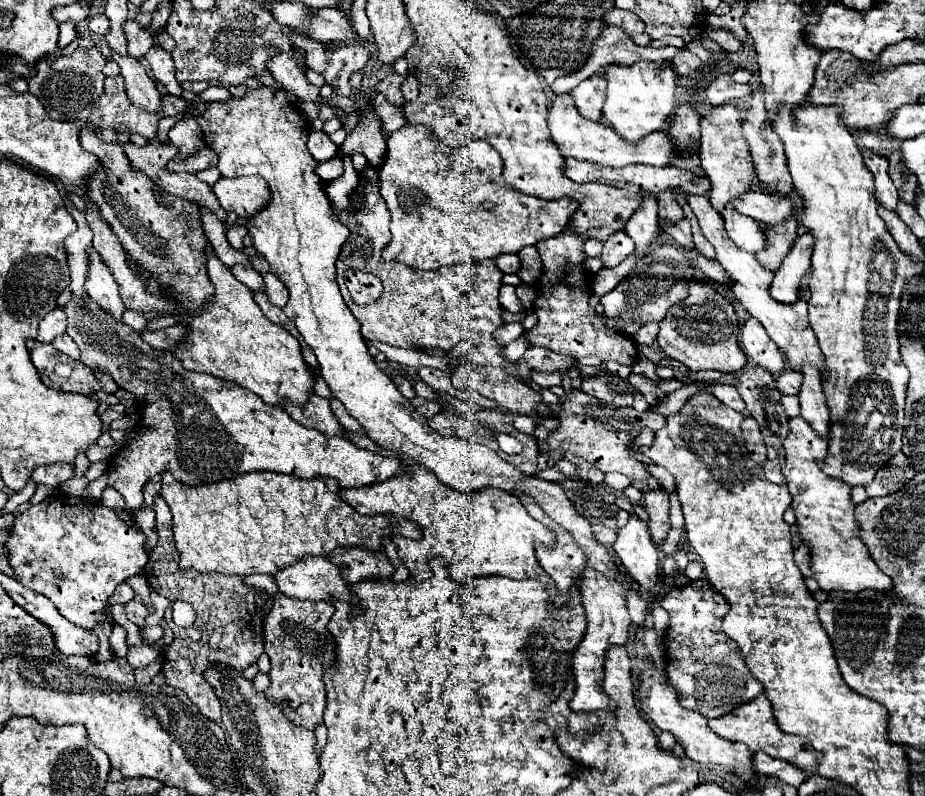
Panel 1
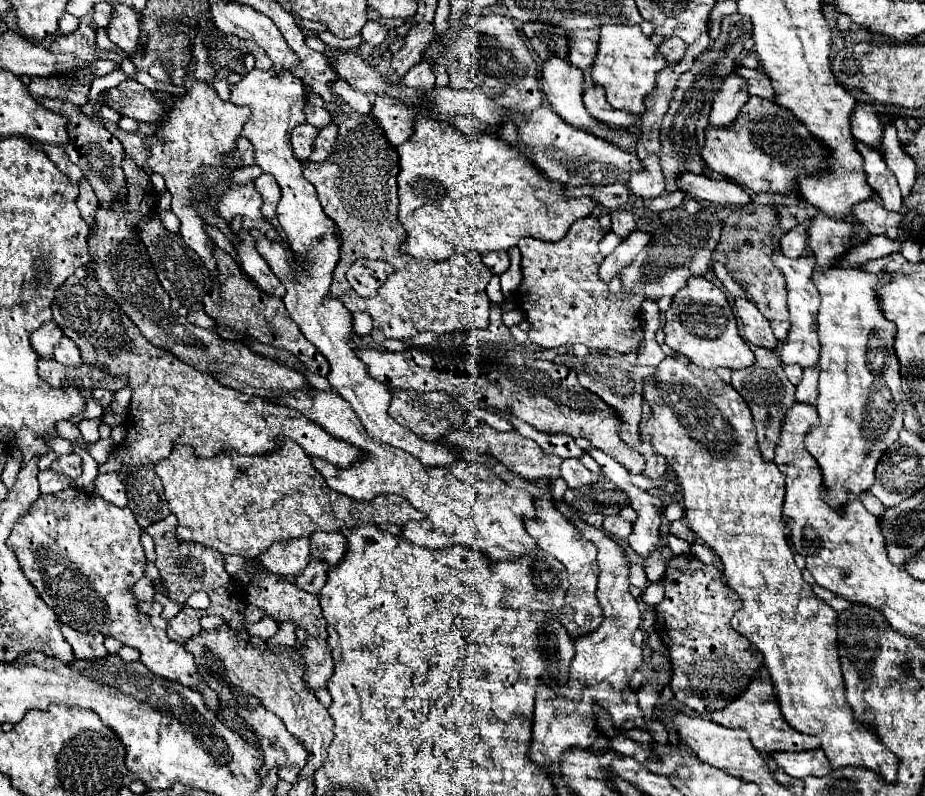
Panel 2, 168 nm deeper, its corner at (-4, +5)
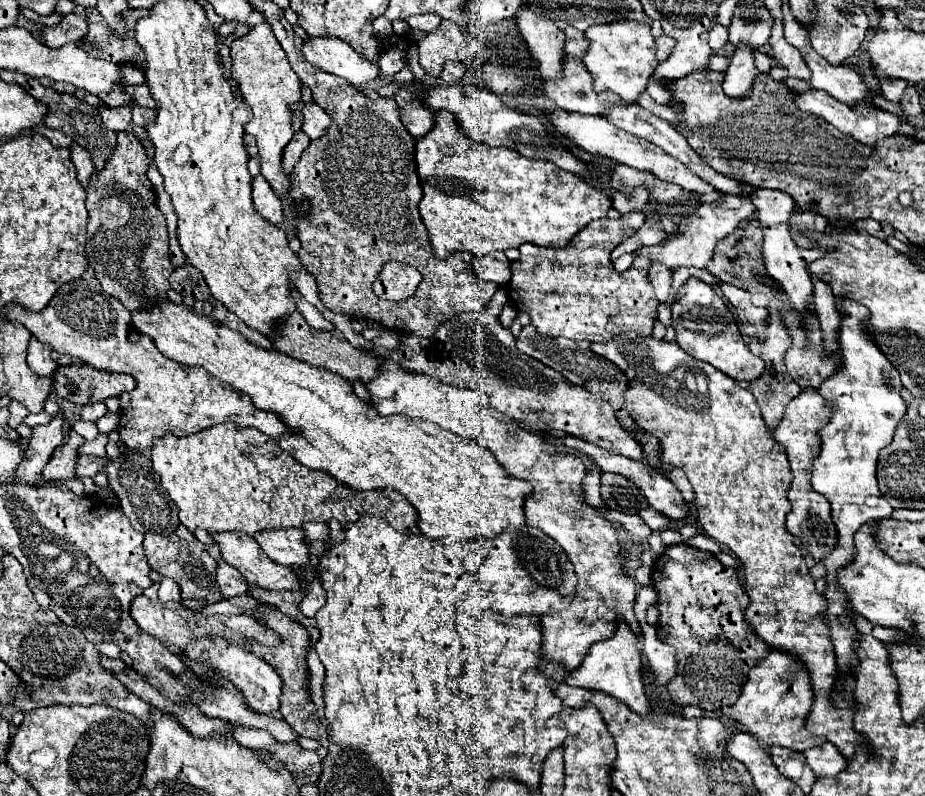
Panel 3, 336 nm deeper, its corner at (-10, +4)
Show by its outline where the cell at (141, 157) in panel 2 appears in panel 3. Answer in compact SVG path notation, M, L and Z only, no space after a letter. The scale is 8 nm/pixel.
M101 106L98 108L102 122L109 130L113 130L113 132L123 130L123 132L132 133L140 141L149 139L144 128L133 124L131 107L121 106L121 108L107 108L107 106Z

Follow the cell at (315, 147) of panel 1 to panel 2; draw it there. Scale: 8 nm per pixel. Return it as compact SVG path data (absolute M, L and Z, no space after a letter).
M307 123L299 125L297 129L293 129L291 145L293 145L293 151L297 153L297 157L307 159L313 153L313 145L315 145L317 133L319 133L319 129L313 127L313 125L307 125Z

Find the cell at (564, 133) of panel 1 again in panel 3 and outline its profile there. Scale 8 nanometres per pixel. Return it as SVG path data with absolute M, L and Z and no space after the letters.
M529 8L519 10L515 14L515 20L519 24L519 30L533 52L533 56L539 58L541 76L543 78L559 78L563 70L563 56L565 56L565 34L557 28L557 24L541 16L539 12L533 12Z

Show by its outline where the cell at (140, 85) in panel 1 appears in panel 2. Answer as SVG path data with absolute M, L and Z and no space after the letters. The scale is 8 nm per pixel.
M115 5L115 15L107 27L109 39L125 53L135 55L139 41L139 13L127 5Z

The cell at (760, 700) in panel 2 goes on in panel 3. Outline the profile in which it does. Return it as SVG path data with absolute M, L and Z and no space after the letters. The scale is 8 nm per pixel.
M771 650L767 658L759 660L749 670L741 696L735 700L735 704L723 708L723 712L735 722L743 724L747 732L753 734L763 744L767 746L777 744L803 752L825 742L825 738L819 738L805 728L811 706L813 706L813 686L805 664L799 662L799 658L791 656L789 652Z

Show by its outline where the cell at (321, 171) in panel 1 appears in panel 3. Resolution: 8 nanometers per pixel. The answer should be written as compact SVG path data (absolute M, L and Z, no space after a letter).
M307 102L303 108L301 108L301 114L303 114L303 124L301 128L305 130L305 134L315 140L319 136L323 136L323 130L331 124L331 118L325 114L323 108L319 108L315 102Z

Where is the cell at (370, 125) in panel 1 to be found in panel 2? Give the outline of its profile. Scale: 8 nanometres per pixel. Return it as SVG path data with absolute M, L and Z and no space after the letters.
M377 95L373 101L373 107L371 107L371 117L379 123L385 139L393 147L407 141L409 133L413 133L415 115L411 111L407 111L405 105L395 97Z

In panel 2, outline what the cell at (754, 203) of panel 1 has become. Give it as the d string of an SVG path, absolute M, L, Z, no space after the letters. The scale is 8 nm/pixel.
M681 173L677 179L679 187L687 193L691 193L699 201L707 201L709 205L721 205L721 207L743 207L751 205L753 197L747 193L745 187L737 185L731 179L709 179L705 175L695 173Z

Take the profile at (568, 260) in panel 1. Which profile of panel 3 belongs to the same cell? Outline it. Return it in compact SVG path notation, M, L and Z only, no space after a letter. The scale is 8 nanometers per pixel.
M639 212L625 214L617 220L593 220L559 250L523 244L519 248L519 260L511 262L513 276L509 280L509 296L513 304L531 316L531 324L537 326L539 334L551 338L565 336L571 340L607 342L607 338L625 330L651 334L655 308L659 304L647 280L651 262L637 258L623 274L619 274L611 262L613 248L635 234L643 222L645 214Z

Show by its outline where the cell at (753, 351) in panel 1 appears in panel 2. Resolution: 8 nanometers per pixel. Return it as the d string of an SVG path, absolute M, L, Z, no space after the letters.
M735 299L735 307L737 307L737 315L741 319L745 341L755 347L775 349L777 339L773 335L771 321L763 317L763 313L755 307L755 303L751 303L747 299Z

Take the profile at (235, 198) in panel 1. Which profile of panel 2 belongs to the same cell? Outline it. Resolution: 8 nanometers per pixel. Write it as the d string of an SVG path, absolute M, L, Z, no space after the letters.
M263 173L259 179L253 181L253 185L257 191L261 191L261 197L263 197L263 209L261 209L263 217L273 219L277 205L279 205L279 199L281 199L281 189L279 189L275 177Z

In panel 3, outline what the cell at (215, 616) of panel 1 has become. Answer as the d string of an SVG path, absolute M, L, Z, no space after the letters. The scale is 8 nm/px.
M179 526L169 536L147 534L143 544L145 544L145 554L149 558L151 570L159 572L165 578L175 580L179 590L181 590L181 598L203 598L203 600L207 600L211 604L221 600L219 584L215 580L217 562L205 552L205 546L185 526Z

